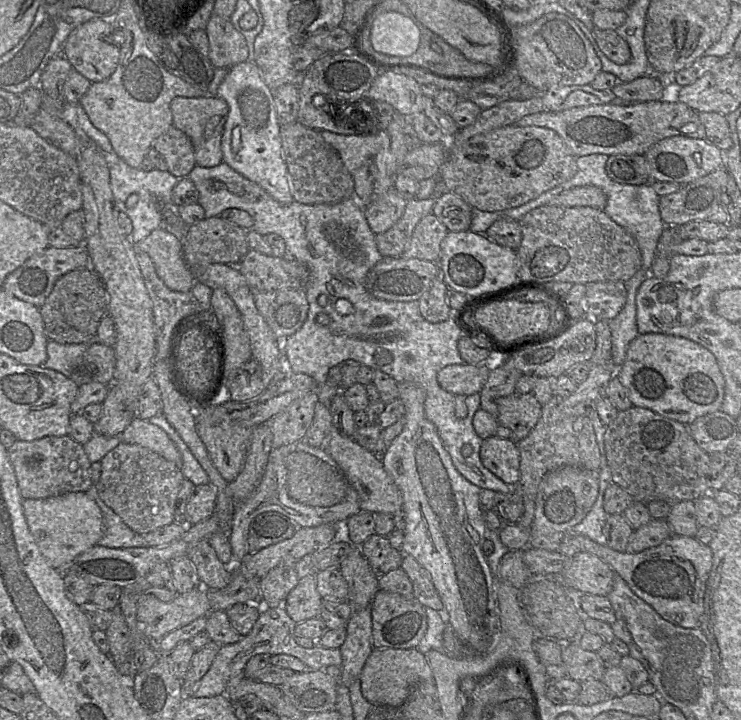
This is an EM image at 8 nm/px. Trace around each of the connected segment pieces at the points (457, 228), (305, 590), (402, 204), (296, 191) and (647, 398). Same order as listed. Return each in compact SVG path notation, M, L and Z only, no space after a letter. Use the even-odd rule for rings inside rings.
M446 192L437 199L433 214L449 232L462 232L470 229L472 207L451 192Z
M308 573L300 579L283 606L296 623L320 617L322 597L317 590L316 573Z
M394 189L376 196L368 205L363 205L364 215L377 235L389 230L404 214L407 201Z
M294 122L281 126L280 136L294 201L304 205L338 204L354 196L352 174L320 132Z
M652 332L639 334L629 343L625 361L614 377L628 389L634 407L650 409L683 424L721 411L725 381L717 360L708 349L687 338Z

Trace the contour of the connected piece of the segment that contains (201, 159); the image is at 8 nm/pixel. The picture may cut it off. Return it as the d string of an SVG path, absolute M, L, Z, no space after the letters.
M205 95L197 98L176 97L171 102L173 127L185 133L194 148L196 165L213 168L223 162L221 149L224 125L228 117L229 107L218 96Z

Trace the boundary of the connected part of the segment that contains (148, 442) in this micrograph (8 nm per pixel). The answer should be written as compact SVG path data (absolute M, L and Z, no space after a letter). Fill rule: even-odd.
M135 417L122 433L122 443L140 445L155 452L182 469L182 455L165 431L146 420Z

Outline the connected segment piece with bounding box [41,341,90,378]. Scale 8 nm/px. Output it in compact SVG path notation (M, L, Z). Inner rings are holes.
M48 341L46 346L47 360L41 367L59 372L70 378L89 346L87 344L60 344Z

